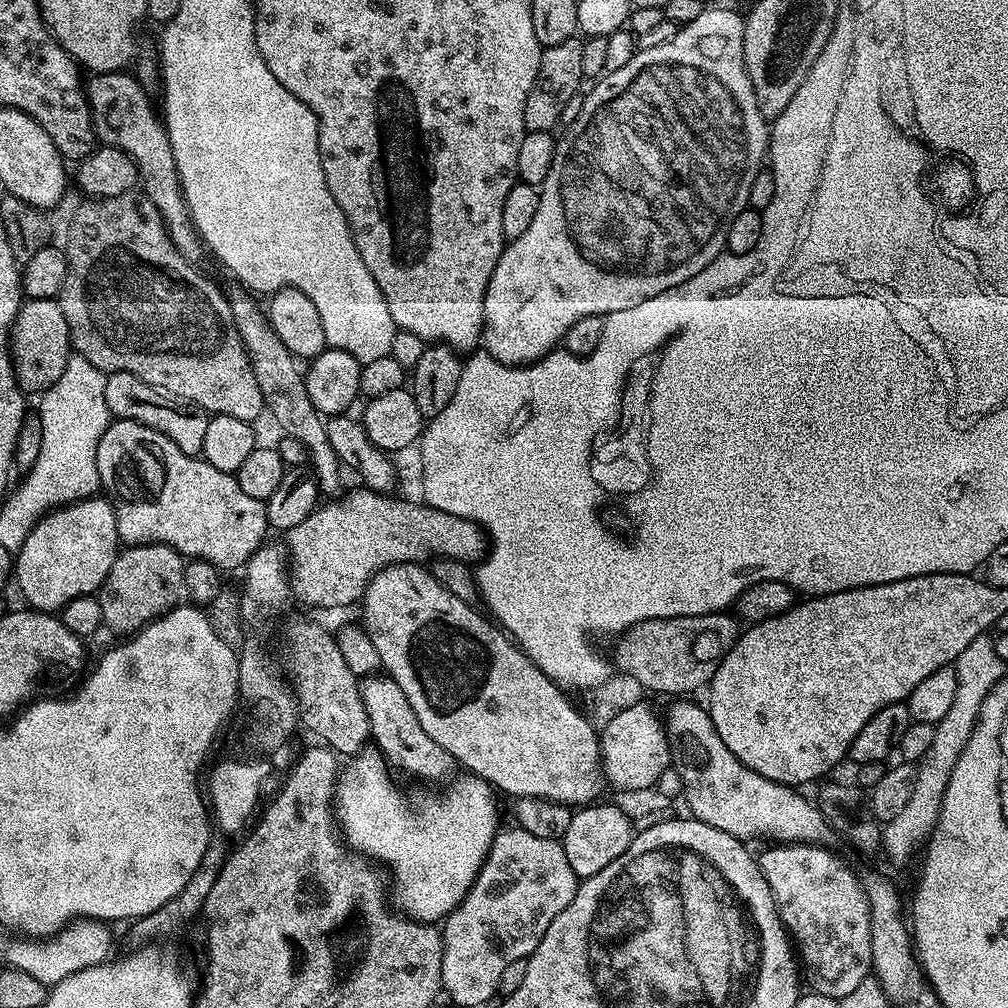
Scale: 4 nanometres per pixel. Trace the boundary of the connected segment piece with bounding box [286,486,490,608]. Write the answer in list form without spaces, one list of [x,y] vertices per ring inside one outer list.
[[[363,486],[357,488],[357,492],[349,496],[341,495],[335,502],[317,507],[306,522],[298,522],[298,526],[286,534],[290,583],[297,601],[300,599],[312,608],[348,608],[363,597],[364,588],[372,580],[372,575],[391,564],[424,562],[424,559],[427,561],[432,557],[458,560],[461,564],[472,566],[487,556],[490,541],[479,524],[430,508],[423,502],[407,504],[404,500],[395,500],[392,494],[372,492]]]

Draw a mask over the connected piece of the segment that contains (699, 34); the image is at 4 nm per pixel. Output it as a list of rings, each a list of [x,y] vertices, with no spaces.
[[[705,7],[698,18],[677,27],[670,42],[662,42],[662,46],[653,48],[640,48],[630,62],[622,66],[622,70],[601,75],[593,83],[597,84],[586,92],[582,114],[563,129],[564,137],[561,135],[556,141],[550,174],[546,174],[544,183],[539,185],[538,214],[534,214],[530,230],[526,230],[522,238],[505,243],[504,253],[498,258],[498,266],[494,266],[494,274],[488,283],[482,344],[491,356],[498,358],[498,362],[533,364],[563,341],[566,330],[570,330],[578,318],[605,317],[618,310],[630,310],[630,306],[638,306],[638,302],[646,302],[646,298],[654,298],[654,294],[662,294],[662,290],[670,290],[694,278],[698,270],[710,266],[710,262],[725,251],[730,222],[734,222],[741,210],[748,207],[750,186],[754,186],[754,178],[765,167],[770,139],[769,121],[762,110],[758,110],[756,91],[744,65],[744,22],[745,17],[741,13],[739,16],[728,8]]]

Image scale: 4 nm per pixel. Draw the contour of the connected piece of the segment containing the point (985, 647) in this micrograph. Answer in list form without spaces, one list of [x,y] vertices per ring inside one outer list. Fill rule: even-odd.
[[[991,635],[980,636],[952,665],[958,675],[957,695],[949,713],[936,724],[933,743],[923,759],[919,761],[915,776],[915,790],[911,792],[910,800],[897,817],[885,821],[881,833],[883,855],[896,866],[906,865],[912,858],[918,844],[925,841],[931,833],[937,818],[940,816],[942,798],[945,796],[946,784],[950,780],[954,766],[970,742],[970,734],[978,722],[978,714],[982,710],[982,702],[986,702],[986,694],[1006,675],[1006,661],[998,658],[996,646]]]

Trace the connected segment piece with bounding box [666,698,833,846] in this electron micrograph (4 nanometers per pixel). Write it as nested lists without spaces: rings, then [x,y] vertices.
[[[680,698],[675,701],[676,704],[668,712],[668,720],[666,716],[666,731],[668,733],[669,741],[672,745],[672,751],[674,753],[674,764],[675,767],[680,770],[680,777],[684,783],[684,795],[682,797],[683,803],[688,803],[688,808],[695,819],[706,822],[710,826],[714,826],[718,830],[722,830],[726,834],[730,834],[734,838],[743,840],[745,842],[753,842],[752,840],[760,840],[763,836],[773,836],[773,841],[782,843],[782,844],[818,844],[821,846],[831,845],[832,840],[832,828],[833,825],[830,823],[827,816],[824,815],[823,811],[815,803],[812,804],[803,796],[803,791],[797,790],[795,787],[779,784],[774,782],[770,778],[762,778],[762,774],[758,774],[754,770],[750,770],[741,760],[734,758],[734,754],[730,754],[730,746],[726,746],[726,742],[722,742],[722,738],[718,738],[718,730],[714,730],[714,722],[710,718],[707,707],[703,703],[700,704],[691,704],[691,699]]]

